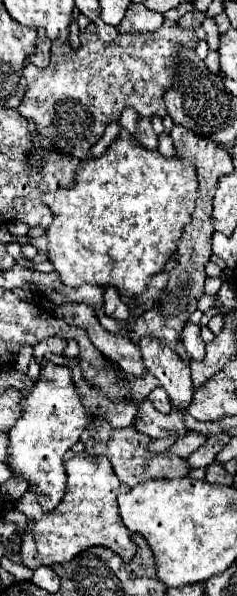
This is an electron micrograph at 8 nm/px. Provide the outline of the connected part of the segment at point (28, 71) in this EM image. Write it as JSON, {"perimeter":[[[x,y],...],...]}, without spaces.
{"perimeter":[[[164,21],[164,25],[158,31],[120,35],[118,43],[104,43],[96,33],[94,23],[90,23],[84,31],[80,31],[78,49],[72,49],[68,41],[54,41],[50,65],[46,69],[40,69],[32,63],[24,67],[28,89],[24,93],[22,103],[18,105],[18,113],[24,115],[34,125],[34,129],[40,135],[46,135],[60,151],[66,151],[68,155],[74,155],[80,161],[84,161],[90,149],[104,135],[106,125],[110,121],[118,121],[126,105],[134,107],[142,117],[152,117],[152,115],[164,117],[166,115],[166,105],[162,97],[164,97],[166,87],[170,87],[170,71],[172,71],[174,55],[178,53],[178,43],[194,49],[196,41],[198,37],[194,31],[178,29],[176,21]]]}

